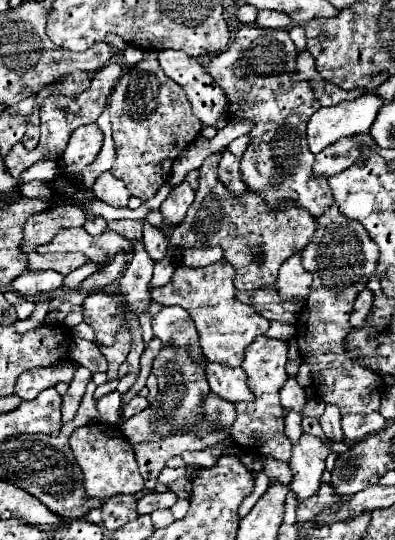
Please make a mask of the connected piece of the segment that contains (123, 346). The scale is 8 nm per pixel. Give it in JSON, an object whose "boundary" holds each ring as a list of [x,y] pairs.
{"boundary":[[[120,329],[116,333],[114,345],[112,347],[100,345],[100,351],[108,361],[108,373],[106,373],[108,379],[116,379],[118,377],[118,367],[126,361],[128,351],[130,351],[130,333],[128,333],[128,329]]]}

